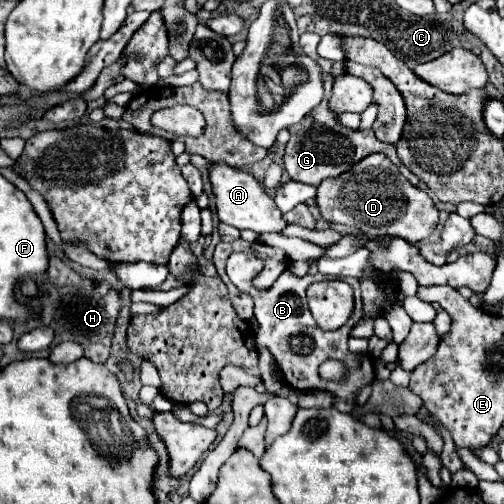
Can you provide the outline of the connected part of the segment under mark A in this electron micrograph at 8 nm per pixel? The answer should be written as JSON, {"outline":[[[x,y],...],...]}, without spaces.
{"outline":[[[210,162],[208,174],[210,174],[212,192],[216,198],[216,214],[218,214],[220,222],[230,224],[238,230],[248,228],[248,230],[254,230],[256,234],[280,232],[286,226],[272,196],[264,192],[264,188],[258,184],[258,180],[252,174],[232,168],[232,166],[226,166],[226,164],[212,164],[212,162]]]}

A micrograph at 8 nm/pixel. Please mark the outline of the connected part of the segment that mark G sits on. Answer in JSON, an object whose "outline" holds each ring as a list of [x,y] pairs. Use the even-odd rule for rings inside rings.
{"outline":[[[306,32],[302,34],[300,38],[300,46],[304,50],[304,54],[312,56],[318,60],[318,64],[322,66],[322,76],[324,76],[324,88],[326,88],[326,94],[324,94],[324,100],[308,114],[304,116],[304,120],[300,120],[298,124],[294,124],[290,128],[290,140],[286,144],[286,152],[284,152],[284,168],[286,172],[290,174],[292,180],[296,182],[304,182],[304,184],[314,184],[318,186],[324,178],[330,178],[330,176],[338,176],[340,172],[346,172],[350,170],[358,160],[362,160],[364,156],[372,154],[372,152],[384,152],[394,164],[398,164],[400,172],[414,184],[418,186],[418,176],[412,174],[408,168],[404,168],[404,164],[400,164],[400,158],[396,156],[396,146],[394,144],[384,144],[380,140],[376,140],[374,132],[372,130],[352,130],[352,128],[346,128],[340,124],[340,118],[338,114],[330,112],[328,108],[328,100],[330,100],[330,94],[332,94],[332,84],[334,84],[334,76],[330,74],[332,70],[332,60],[324,60],[322,56],[318,56],[316,52],[316,46],[320,42],[320,36],[312,34],[312,32]]]}

